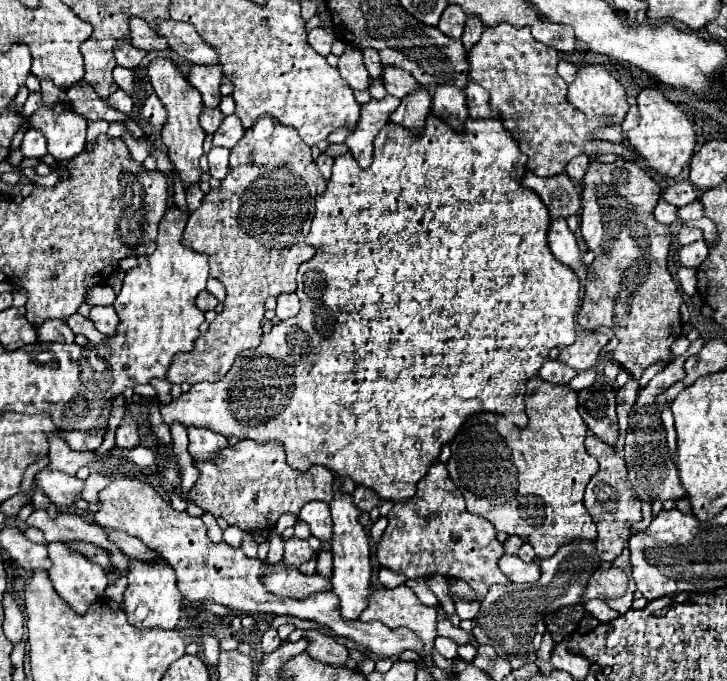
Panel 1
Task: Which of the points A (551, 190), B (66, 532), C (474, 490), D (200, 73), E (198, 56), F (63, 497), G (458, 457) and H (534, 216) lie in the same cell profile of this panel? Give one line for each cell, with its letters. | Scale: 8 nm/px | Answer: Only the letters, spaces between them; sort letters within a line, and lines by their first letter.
A
B
C G
D
E
F
H

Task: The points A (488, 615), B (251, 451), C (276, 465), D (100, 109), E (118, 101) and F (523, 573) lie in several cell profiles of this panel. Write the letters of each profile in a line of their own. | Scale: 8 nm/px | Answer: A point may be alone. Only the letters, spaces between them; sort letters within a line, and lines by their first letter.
A
B C
D
E
F

